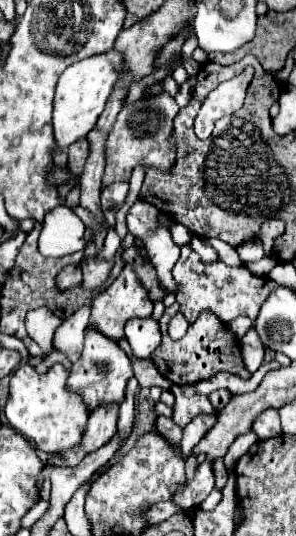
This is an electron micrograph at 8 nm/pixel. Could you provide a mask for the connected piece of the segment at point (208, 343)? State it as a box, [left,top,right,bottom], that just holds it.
[152,303,250,384]

